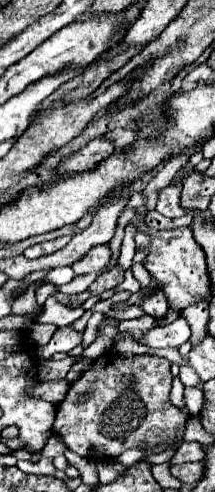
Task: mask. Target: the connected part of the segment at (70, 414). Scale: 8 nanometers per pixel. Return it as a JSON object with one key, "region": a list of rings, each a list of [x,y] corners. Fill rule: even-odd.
{"region":[[[119,354],[99,356],[57,406],[57,418],[52,429],[70,450],[87,460],[113,460],[129,448],[153,450],[159,444],[173,448],[183,440],[189,410],[171,404],[171,378],[171,362],[165,358],[149,354],[131,358]],[[83,394],[89,394],[89,398],[83,404],[77,404],[77,398]],[[93,444],[103,448],[89,450]]]}

